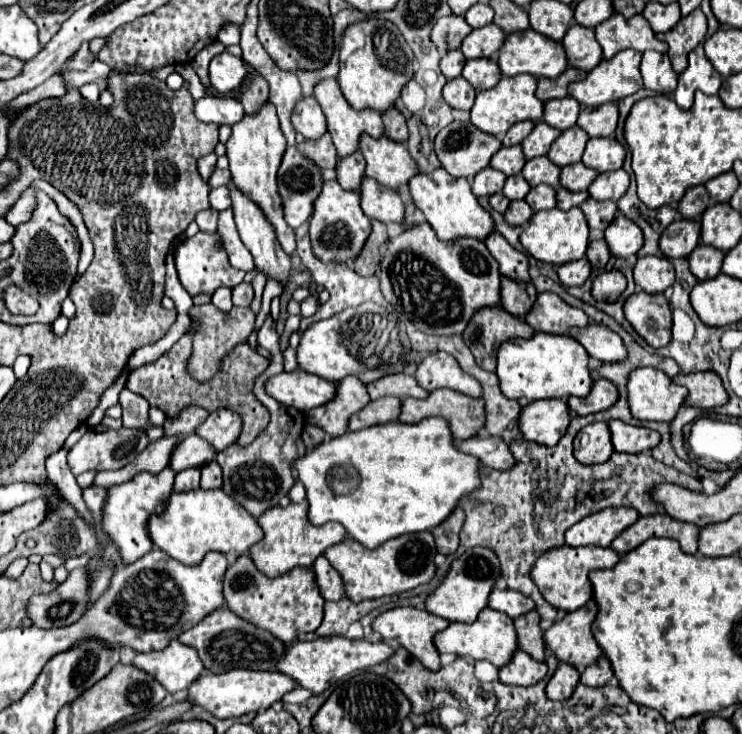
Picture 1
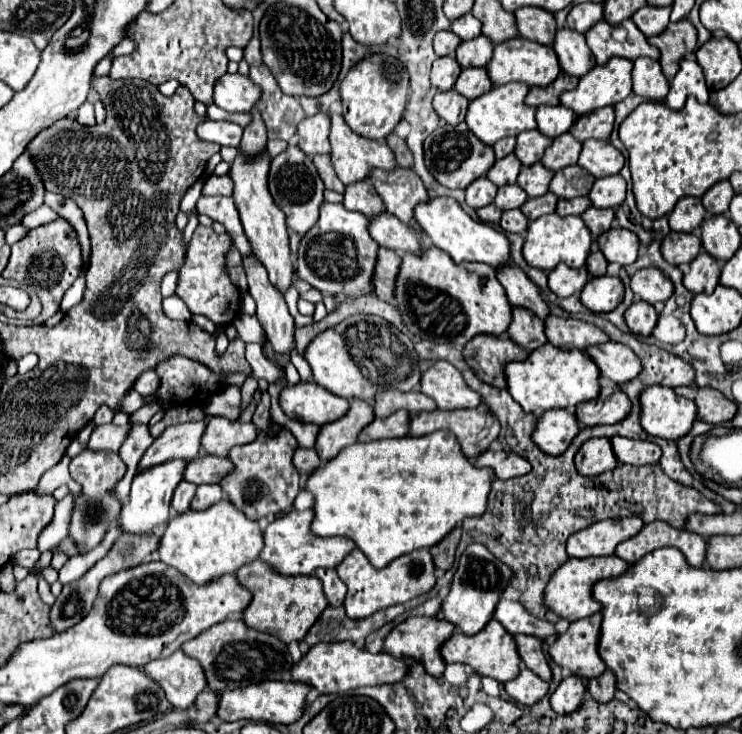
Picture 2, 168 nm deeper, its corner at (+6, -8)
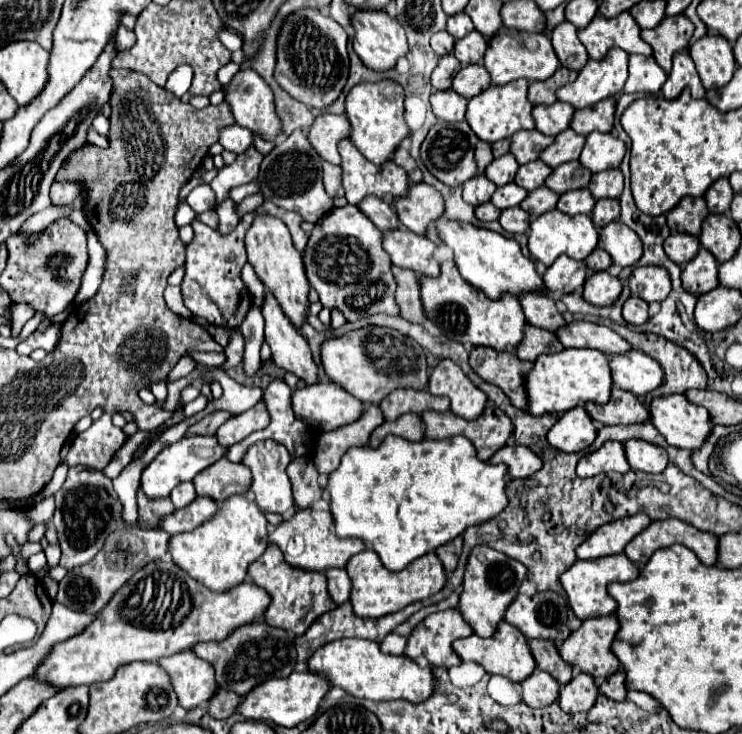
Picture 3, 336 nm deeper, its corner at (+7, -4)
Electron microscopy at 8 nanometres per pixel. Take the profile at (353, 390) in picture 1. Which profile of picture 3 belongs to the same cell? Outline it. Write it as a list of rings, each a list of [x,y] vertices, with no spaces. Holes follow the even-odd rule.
[[[367,405],[361,413],[361,419],[339,427],[337,431],[325,431],[317,437],[313,449],[313,461],[319,473],[329,475],[341,463],[345,451],[353,445],[367,445],[371,431],[381,425],[383,415],[381,409],[375,405]]]

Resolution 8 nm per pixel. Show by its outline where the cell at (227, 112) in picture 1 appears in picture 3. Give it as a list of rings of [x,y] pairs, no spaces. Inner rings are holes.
[[[233,123],[233,127],[221,127],[221,135],[219,135],[219,143],[233,153],[243,153],[247,147],[253,145],[253,133],[237,123]]]

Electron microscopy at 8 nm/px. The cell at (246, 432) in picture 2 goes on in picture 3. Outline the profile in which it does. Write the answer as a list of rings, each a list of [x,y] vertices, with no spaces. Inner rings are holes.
[[[257,403],[253,409],[227,419],[217,429],[215,435],[217,435],[217,441],[221,443],[221,447],[229,449],[233,443],[243,441],[245,437],[249,437],[251,433],[255,433],[259,429],[265,429],[267,425],[269,425],[269,413],[263,403]]]

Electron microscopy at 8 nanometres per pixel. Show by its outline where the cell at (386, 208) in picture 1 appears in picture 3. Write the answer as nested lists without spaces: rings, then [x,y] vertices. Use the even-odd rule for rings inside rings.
[[[397,227],[397,231],[383,233],[383,249],[391,255],[393,265],[413,269],[419,275],[435,277],[439,273],[439,263],[433,257],[435,243],[425,235]]]

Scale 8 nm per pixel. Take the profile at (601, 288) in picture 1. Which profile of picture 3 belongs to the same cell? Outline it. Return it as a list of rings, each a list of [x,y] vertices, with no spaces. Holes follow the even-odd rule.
[[[607,271],[591,273],[583,285],[583,299],[597,307],[607,307],[617,301],[621,295],[621,281],[611,277]]]

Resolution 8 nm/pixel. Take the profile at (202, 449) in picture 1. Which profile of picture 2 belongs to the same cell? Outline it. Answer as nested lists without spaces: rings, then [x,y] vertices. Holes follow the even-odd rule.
[[[204,455],[204,457],[196,457],[188,463],[184,479],[194,485],[212,485],[212,483],[220,483],[226,475],[232,473],[232,469],[234,469],[234,465],[230,459]]]

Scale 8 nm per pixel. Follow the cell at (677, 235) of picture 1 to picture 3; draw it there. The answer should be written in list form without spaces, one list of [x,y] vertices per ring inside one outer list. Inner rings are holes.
[[[671,233],[669,239],[665,239],[665,253],[671,261],[677,265],[689,263],[697,251],[699,251],[699,239],[695,235],[685,235],[685,233]]]

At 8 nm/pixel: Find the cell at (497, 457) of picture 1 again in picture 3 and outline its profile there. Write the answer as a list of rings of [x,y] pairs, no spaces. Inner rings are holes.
[[[505,445],[501,447],[491,459],[491,463],[503,463],[509,467],[509,477],[513,479],[523,479],[523,477],[529,477],[533,475],[535,471],[541,469],[541,459],[527,447],[523,445]]]

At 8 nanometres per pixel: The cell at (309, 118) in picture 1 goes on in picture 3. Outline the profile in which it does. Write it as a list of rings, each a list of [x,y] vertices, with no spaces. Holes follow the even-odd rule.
[[[321,113],[319,117],[315,117],[313,127],[307,131],[307,139],[313,145],[313,149],[321,155],[321,159],[333,165],[341,163],[337,141],[341,141],[343,137],[349,137],[347,115]]]

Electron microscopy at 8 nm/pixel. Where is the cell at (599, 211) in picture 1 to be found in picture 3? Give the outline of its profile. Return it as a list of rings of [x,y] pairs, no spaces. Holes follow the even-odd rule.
[[[599,199],[593,207],[591,219],[595,223],[595,227],[605,227],[607,223],[615,221],[619,217],[619,201],[617,199]]]

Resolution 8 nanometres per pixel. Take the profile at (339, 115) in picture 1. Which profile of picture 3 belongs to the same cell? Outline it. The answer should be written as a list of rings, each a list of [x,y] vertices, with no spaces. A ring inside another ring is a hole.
[[[341,139],[339,155],[345,197],[351,205],[357,205],[367,195],[389,199],[407,193],[409,179],[405,169],[397,167],[393,161],[385,163],[385,167],[373,167],[373,163],[369,163],[369,159],[365,159],[349,139]]]

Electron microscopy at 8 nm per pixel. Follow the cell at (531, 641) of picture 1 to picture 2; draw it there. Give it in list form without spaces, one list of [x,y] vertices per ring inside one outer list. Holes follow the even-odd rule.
[[[516,635],[516,645],[520,651],[520,657],[524,661],[524,665],[534,671],[538,677],[542,677],[544,681],[552,681],[552,669],[548,665],[546,655],[542,653],[542,641],[528,637],[528,635]]]

